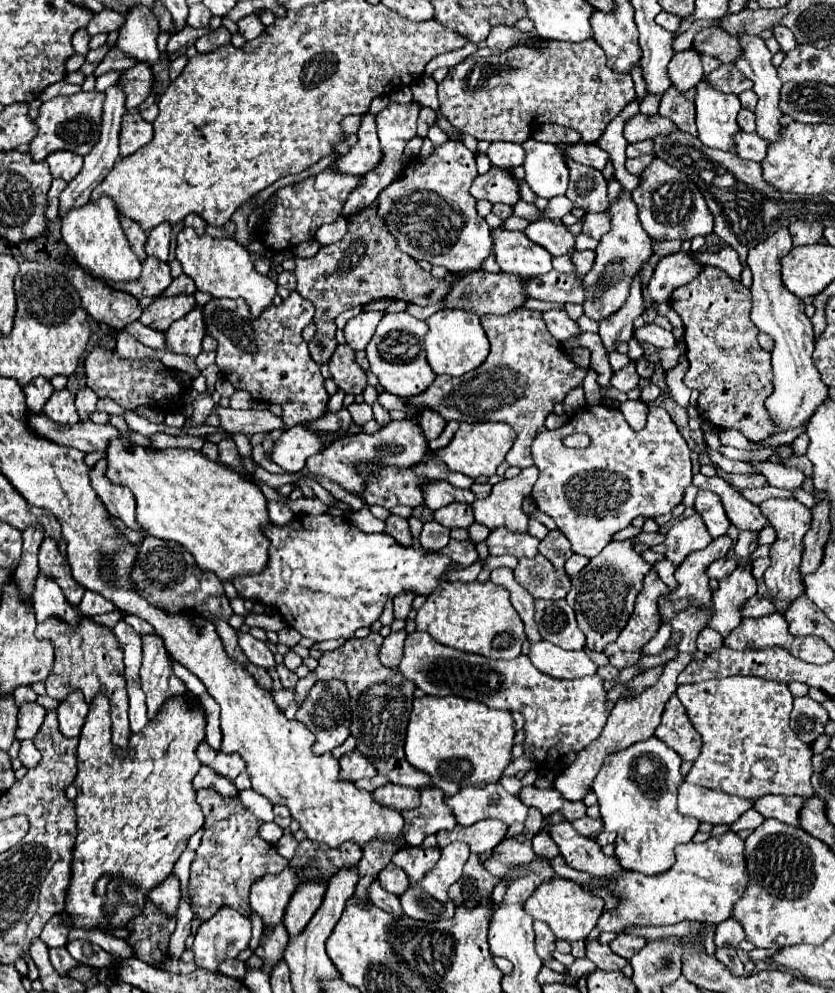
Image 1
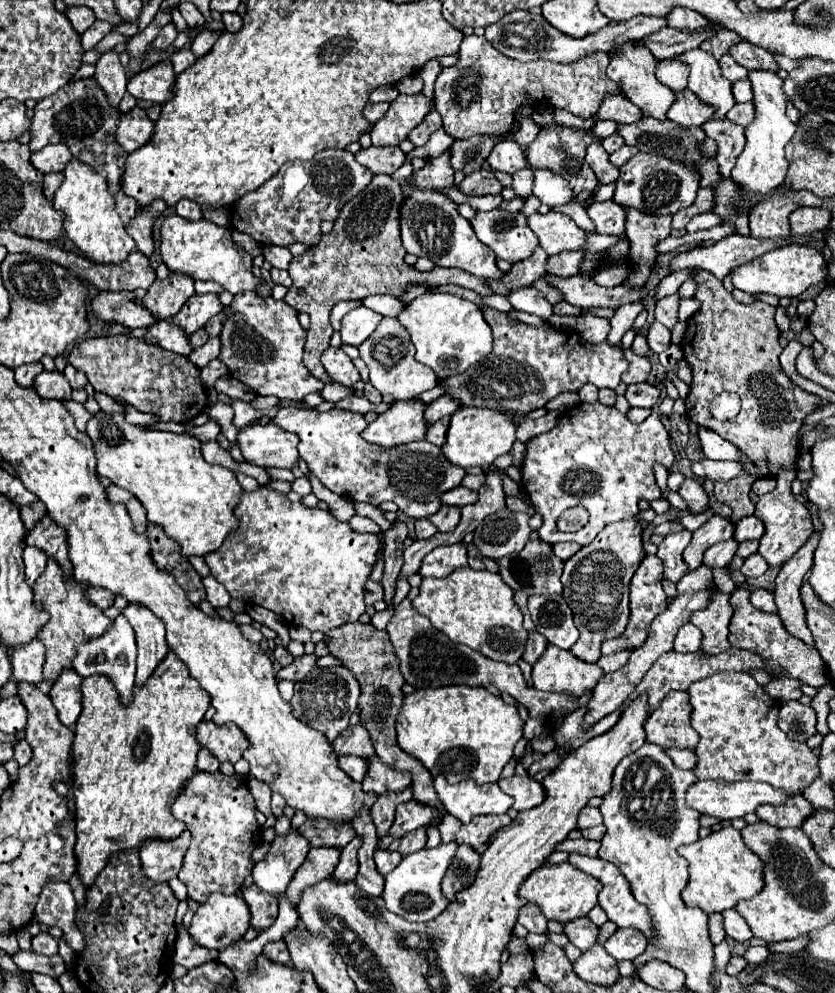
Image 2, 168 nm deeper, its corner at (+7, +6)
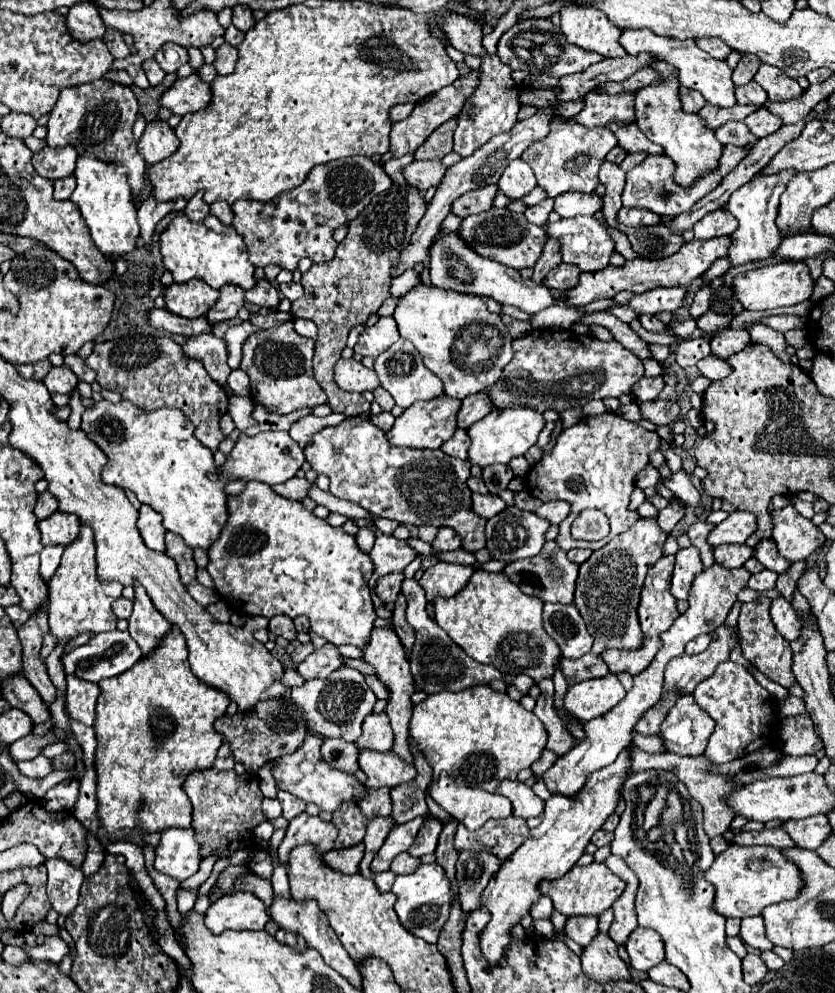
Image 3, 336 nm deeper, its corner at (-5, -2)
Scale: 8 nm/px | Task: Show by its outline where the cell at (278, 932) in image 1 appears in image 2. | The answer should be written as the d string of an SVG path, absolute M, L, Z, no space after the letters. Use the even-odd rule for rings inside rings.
M252 884L250 888L244 888L242 898L246 900L246 904L250 908L250 914L252 914L250 926L254 930L262 932L274 924L274 920L278 916L278 900L274 896L268 896L258 886Z

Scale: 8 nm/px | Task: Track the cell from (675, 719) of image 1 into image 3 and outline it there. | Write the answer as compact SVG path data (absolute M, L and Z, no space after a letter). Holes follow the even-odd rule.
M680 696L660 726L660 738L668 752L678 756L700 756L714 730L714 720L692 696Z

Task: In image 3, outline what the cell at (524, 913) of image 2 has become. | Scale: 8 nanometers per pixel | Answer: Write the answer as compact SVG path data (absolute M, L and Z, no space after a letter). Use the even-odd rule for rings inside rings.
M540 896L538 902L534 902L534 908L532 908L532 918L550 918L552 914L552 900L548 896Z

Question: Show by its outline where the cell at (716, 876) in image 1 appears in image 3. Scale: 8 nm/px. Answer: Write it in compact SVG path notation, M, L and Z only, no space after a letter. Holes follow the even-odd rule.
M734 846L716 856L714 864L704 874L708 882L716 886L714 908L726 918L748 918L758 916L774 902L792 900L802 892L804 880L800 868L790 862L782 852L768 846Z

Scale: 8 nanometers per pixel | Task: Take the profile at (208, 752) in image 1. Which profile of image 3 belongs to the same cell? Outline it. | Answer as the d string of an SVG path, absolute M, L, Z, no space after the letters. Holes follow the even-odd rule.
M264 700L262 704L258 704L258 708L254 708L254 712L250 712L250 716L242 716L242 712L238 716L226 716L226 718L218 718L214 722L216 730L224 736L224 740L230 744L234 760L244 764L244 768L248 772L258 772L266 762L280 758L282 754L290 754L296 752L302 746L302 740L306 738L308 732L308 724L304 728L304 720L302 720L302 728L294 728L292 732L280 734L274 732L272 728L266 728L266 712L270 712L270 708L274 708L274 704L270 700Z

